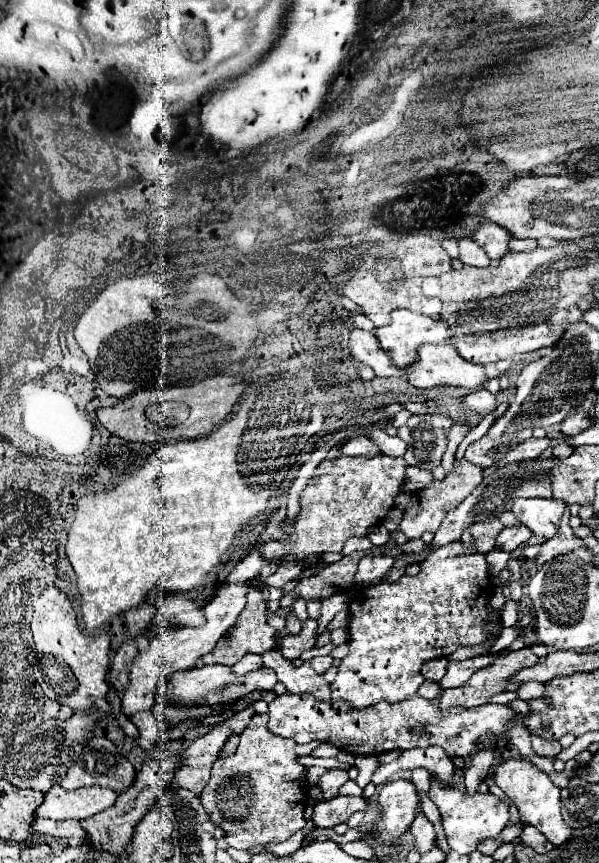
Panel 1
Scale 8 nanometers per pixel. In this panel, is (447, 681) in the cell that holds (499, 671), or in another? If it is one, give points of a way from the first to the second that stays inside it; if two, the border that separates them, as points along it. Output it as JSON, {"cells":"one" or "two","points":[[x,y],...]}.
{"cells":"two","points":[[441,690],[461,687],[461,685],[469,681],[475,671],[491,665],[500,657]]}

